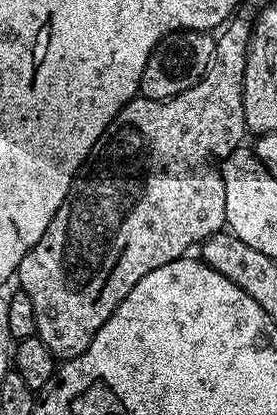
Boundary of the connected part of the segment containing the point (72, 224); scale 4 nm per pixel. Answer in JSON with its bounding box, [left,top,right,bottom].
[17,16,253,362]

